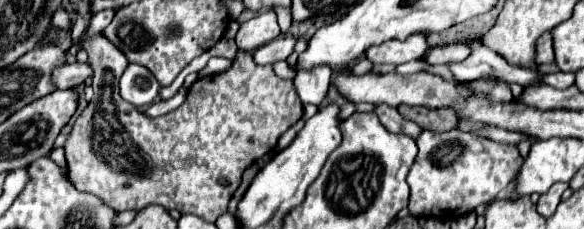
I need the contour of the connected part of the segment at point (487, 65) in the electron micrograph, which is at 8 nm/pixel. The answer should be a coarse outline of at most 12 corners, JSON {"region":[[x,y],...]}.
{"region":[[474,42],[474,52],[448,68],[458,80],[494,76],[526,86],[534,70],[510,66],[502,56]]}

